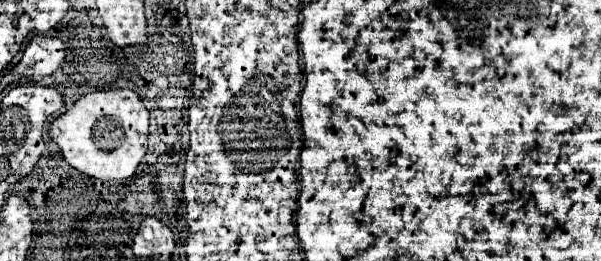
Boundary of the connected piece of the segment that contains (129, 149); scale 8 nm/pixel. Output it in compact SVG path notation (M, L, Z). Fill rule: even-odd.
M97 90L81 96L73 108L61 114L51 124L51 140L59 146L65 162L75 170L97 178L97 180L125 180L135 174L141 158L147 152L147 134L149 134L149 110L143 100L133 90Z

